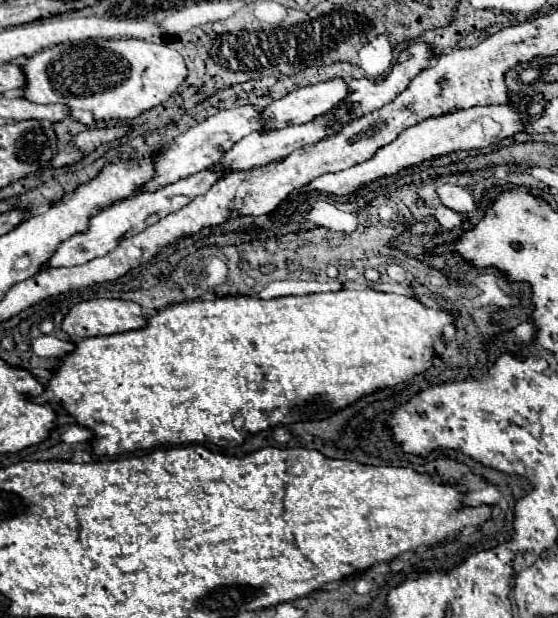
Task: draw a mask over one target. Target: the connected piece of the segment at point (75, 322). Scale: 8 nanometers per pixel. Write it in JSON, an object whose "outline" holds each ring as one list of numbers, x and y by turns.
{"outline":[[94,298,72,306,62,320,62,330,70,338,88,338,138,330,144,324,146,320,138,304,130,300]]}

